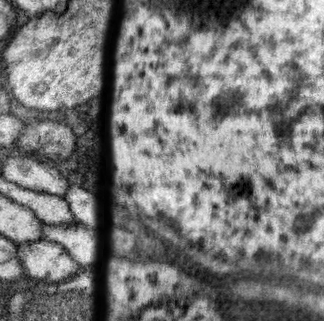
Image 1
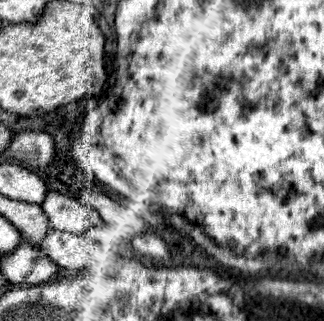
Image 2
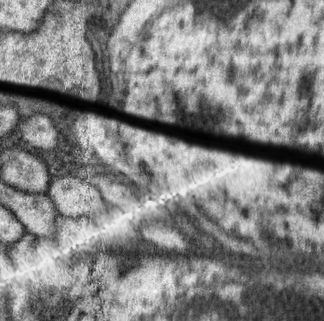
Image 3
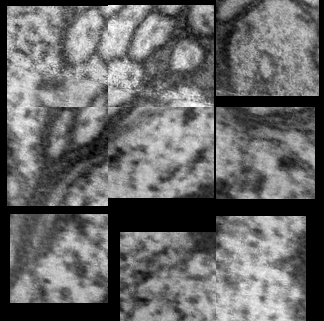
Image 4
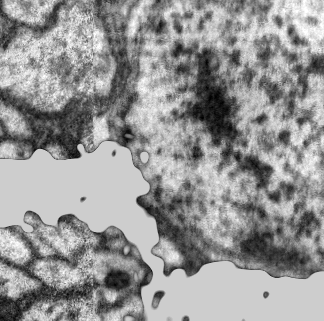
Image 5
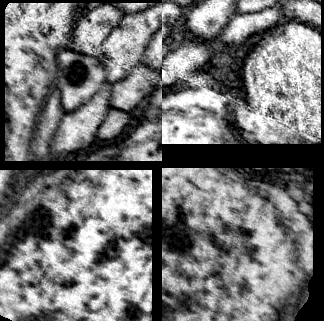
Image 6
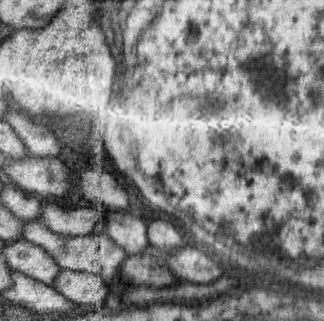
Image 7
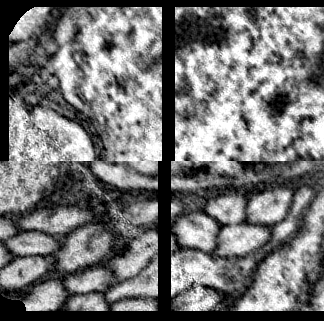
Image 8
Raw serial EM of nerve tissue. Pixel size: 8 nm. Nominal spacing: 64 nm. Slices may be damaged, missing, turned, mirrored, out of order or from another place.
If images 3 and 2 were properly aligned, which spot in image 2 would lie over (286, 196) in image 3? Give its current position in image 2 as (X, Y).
(278, 213)

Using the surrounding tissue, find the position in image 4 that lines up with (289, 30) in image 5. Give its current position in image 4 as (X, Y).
(248, 311)

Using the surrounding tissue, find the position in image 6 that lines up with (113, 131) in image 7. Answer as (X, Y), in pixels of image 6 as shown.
(207, 103)

